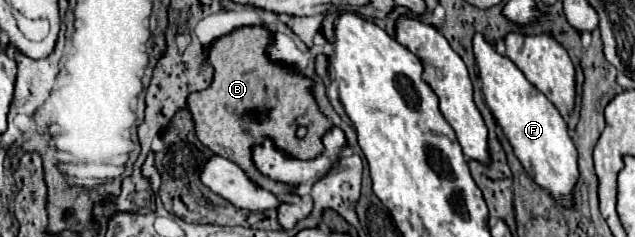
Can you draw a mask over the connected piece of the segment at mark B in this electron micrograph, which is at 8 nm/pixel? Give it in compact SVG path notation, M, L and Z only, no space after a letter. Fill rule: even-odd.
M242 26L214 40L208 52L208 62L214 68L212 84L206 90L192 92L186 104L194 120L196 136L204 146L208 146L214 154L238 164L244 170L244 174L260 188L276 194L276 198L280 200L286 200L290 188L262 176L252 164L252 156L250 156L252 144L258 138L270 136L278 148L294 154L296 158L308 160L322 152L322 134L332 124L318 110L316 100L310 94L310 82L300 74L296 74L294 70L268 60L266 46L270 42L270 36L272 32L264 26ZM254 108L268 110L266 122L252 122L250 110ZM238 116L244 120L244 124L240 126L238 126ZM300 126L308 130L304 138L296 136L296 130ZM244 128L248 128L250 132L242 132Z

